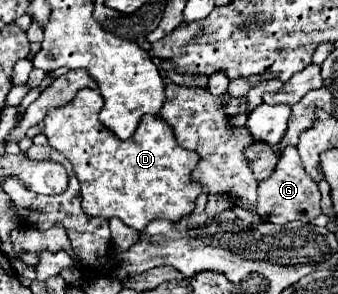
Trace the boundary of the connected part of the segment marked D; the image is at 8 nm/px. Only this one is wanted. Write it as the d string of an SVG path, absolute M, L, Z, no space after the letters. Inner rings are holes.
M81 89L75 99L63 107L51 107L47 111L45 121L45 137L53 149L63 153L71 165L73 171L81 183L81 207L89 217L119 217L125 225L133 227L135 231L143 231L147 223L155 219L167 219L171 223L177 223L183 219L183 215L189 215L195 209L195 199L201 193L199 185L193 183L191 173L195 165L199 163L199 155L191 153L189 149L183 149L177 145L171 127L165 125L165 121L159 115L147 115L141 119L135 135L129 141L121 141L111 133L101 121L97 119L99 111L103 107L103 97L97 89Z

